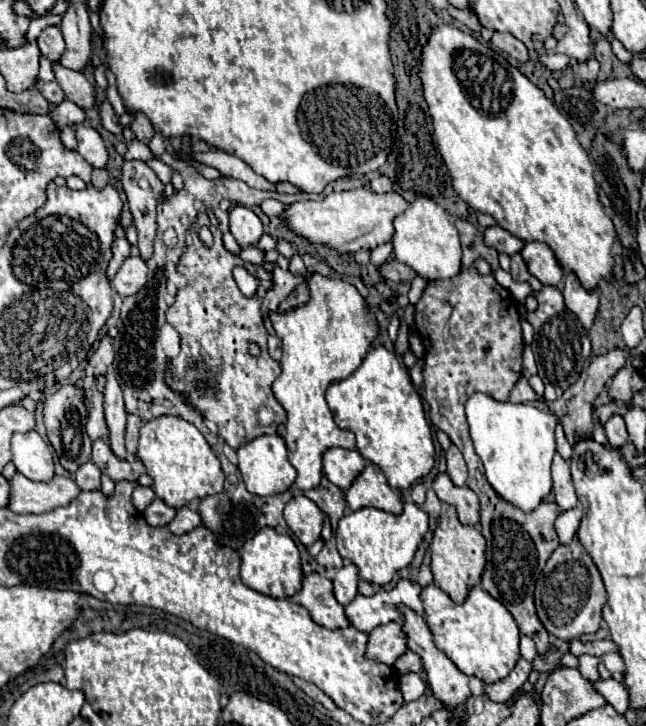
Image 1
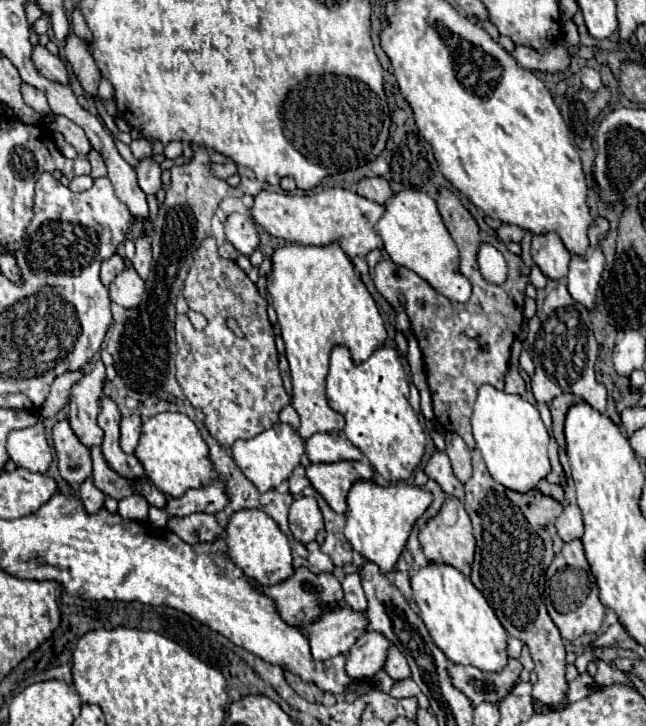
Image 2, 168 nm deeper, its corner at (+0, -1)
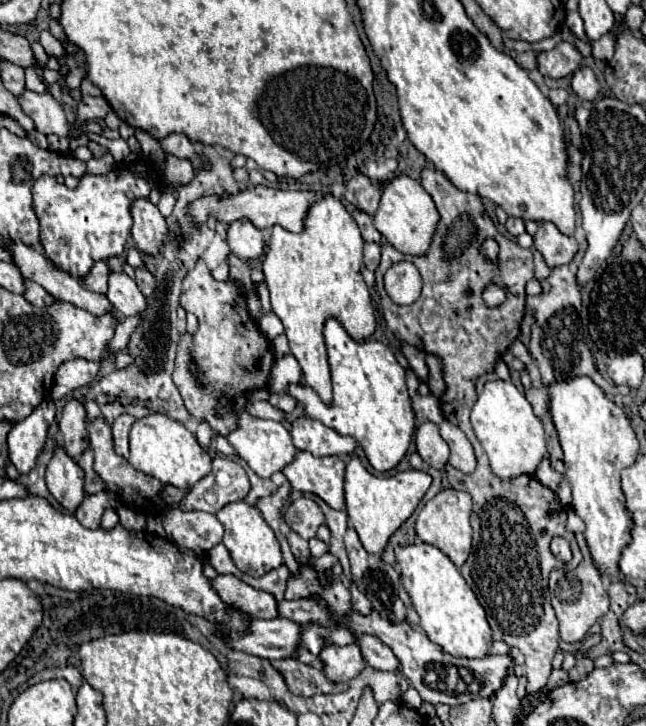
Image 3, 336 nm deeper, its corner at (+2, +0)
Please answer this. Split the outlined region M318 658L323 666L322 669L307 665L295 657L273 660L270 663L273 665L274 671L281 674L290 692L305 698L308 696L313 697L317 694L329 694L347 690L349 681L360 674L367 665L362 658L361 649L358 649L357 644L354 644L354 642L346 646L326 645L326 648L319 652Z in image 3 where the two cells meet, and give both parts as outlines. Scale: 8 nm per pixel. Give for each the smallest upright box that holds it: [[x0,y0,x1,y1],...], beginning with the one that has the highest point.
[[318,642,367,684],[270,657,348,698]]

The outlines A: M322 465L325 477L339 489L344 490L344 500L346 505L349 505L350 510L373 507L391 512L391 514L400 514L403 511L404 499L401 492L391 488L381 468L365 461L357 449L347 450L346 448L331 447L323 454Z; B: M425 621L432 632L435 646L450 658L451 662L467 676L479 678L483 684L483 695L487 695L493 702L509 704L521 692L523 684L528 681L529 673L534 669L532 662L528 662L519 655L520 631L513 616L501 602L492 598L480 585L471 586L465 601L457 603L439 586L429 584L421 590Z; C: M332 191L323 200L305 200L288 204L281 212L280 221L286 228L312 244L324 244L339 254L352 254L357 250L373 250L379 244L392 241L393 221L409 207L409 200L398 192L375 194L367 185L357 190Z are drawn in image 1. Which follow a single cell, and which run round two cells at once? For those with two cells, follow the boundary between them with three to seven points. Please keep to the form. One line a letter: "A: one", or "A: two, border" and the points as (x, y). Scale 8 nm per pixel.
A: two, border (366, 461), (357, 476), (346, 490)
B: two, border (520, 658), (506, 676), (496, 681), (485, 683)
C: one

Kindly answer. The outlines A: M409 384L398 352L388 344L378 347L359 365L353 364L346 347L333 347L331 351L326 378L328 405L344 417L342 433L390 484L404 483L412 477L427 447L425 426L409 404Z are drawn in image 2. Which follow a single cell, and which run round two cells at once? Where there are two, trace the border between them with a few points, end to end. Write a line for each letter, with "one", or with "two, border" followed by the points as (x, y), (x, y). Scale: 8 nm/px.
A: one

